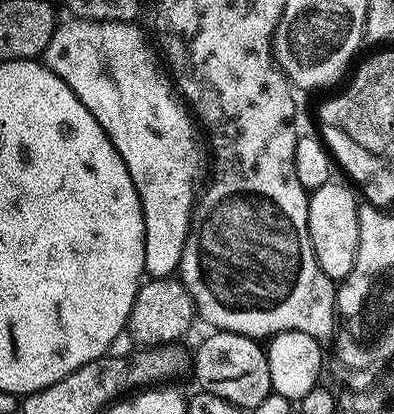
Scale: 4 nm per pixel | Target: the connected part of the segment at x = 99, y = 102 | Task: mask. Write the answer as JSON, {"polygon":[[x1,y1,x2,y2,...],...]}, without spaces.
{"polygon":[[67,18,47,40,47,48,41,60,49,70,53,70,53,74,57,74,57,78,61,78,61,82,65,82,65,86,69,86,69,90,73,90,73,94,77,94,85,110,89,110,89,114,101,122,117,154,121,154,129,170,129,178,133,178,135,183,145,218,143,271,151,278,167,278,178,269,181,262,188,226,191,224,191,210,197,199,195,183,199,180,199,171,205,168,205,144,192,113,161,63,152,41,150,44,143,37,139,26,135,22]]}

